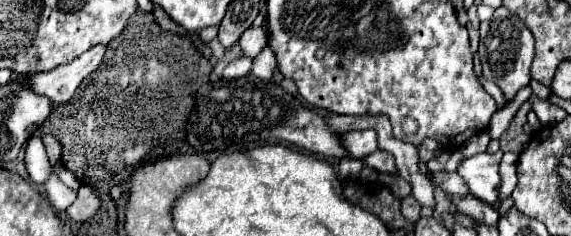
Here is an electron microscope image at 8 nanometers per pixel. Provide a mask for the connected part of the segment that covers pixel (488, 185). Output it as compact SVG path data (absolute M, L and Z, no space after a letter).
M501 151L493 155L479 153L469 159L463 159L457 167L457 173L467 183L469 193L485 203L497 201L499 185L501 185L499 161L501 161Z

